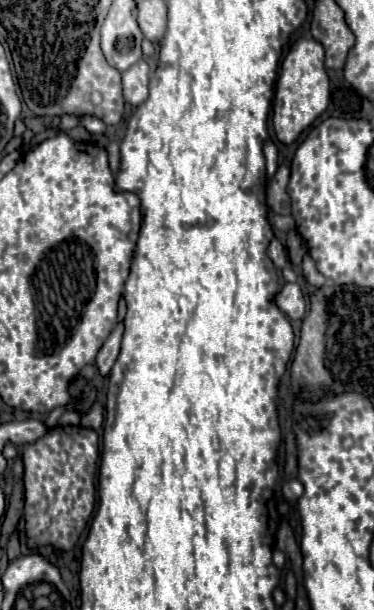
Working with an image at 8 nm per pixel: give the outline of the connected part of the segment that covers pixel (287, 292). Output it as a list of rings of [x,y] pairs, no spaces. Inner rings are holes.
[[[284,284],[276,296],[276,304],[290,320],[302,320],[306,314],[306,300],[298,284]]]

